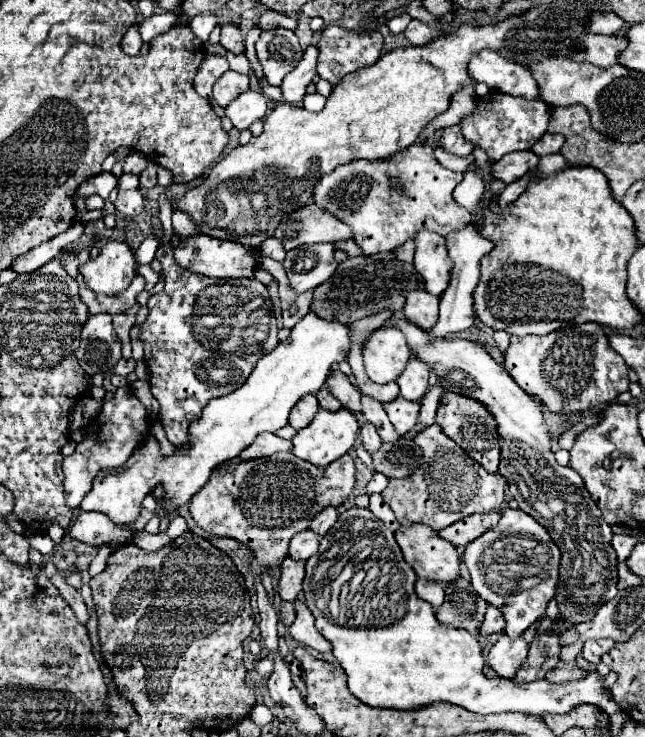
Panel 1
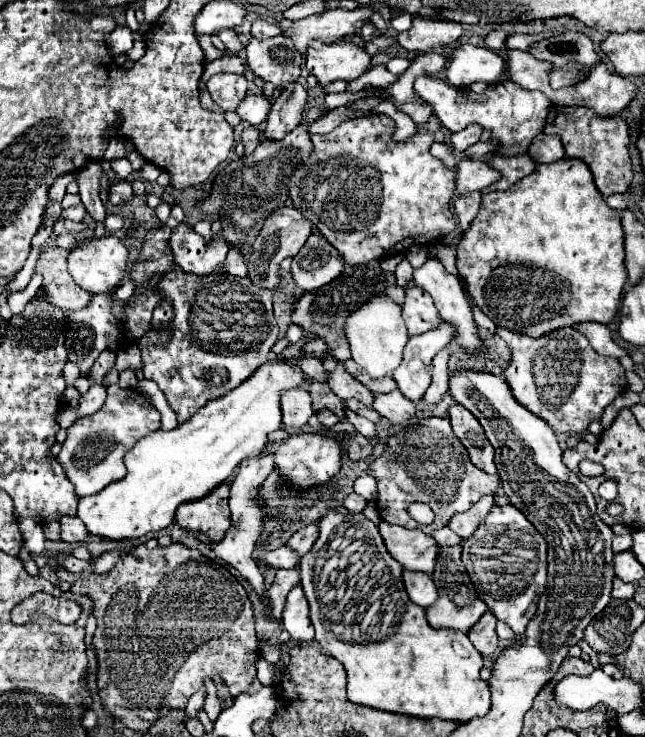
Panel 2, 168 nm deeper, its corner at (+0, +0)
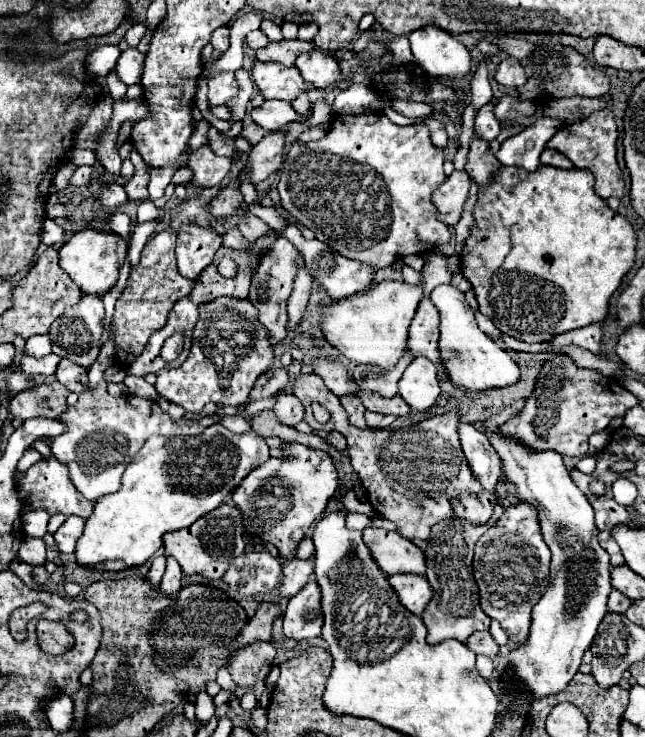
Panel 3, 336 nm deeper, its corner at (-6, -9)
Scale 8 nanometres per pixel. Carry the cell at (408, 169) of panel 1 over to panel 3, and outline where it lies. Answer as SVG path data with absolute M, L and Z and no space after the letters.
M382 112L362 116L336 116L330 132L316 142L296 142L282 164L278 194L282 206L344 258L352 258L380 270L408 254L434 252L452 240L452 228L440 220L432 204L432 192L448 178L442 170L444 150L434 146L424 124L398 126Z

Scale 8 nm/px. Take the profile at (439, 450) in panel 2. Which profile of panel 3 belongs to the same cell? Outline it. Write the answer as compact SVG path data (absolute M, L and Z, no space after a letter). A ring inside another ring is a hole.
M300 374L292 382L294 394L302 400L306 408L306 422L314 430L338 430L346 436L350 448L352 468L360 476L360 484L368 490L368 502L374 506L376 514L394 522L404 538L428 540L432 526L444 518L452 518L450 496L454 490L464 490L472 494L484 492L484 488L474 478L464 452L458 442L458 414L448 412L442 416L428 418L420 424L406 426L400 430L360 430L348 424L346 412L340 398L328 392L320 376ZM319 402L330 412L330 420L320 424L313 417L312 403Z

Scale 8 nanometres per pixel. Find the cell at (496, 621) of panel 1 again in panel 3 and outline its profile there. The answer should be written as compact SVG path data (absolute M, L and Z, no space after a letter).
M490 630L474 632L474 634L466 640L466 646L468 646L474 654L482 654L482 656L488 656L488 658L492 658L492 660L498 656L498 650L500 650L500 646L494 642Z

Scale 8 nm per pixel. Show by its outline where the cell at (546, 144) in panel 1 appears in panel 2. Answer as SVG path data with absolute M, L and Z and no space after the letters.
M540 133L534 137L528 155L536 161L536 163L554 163L558 159L564 157L564 147L560 143L558 135L546 135Z

